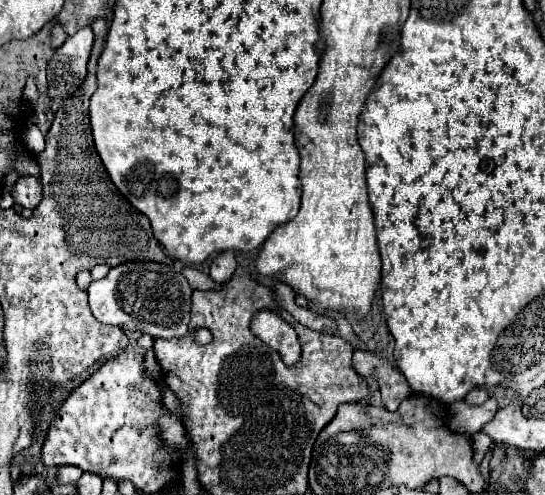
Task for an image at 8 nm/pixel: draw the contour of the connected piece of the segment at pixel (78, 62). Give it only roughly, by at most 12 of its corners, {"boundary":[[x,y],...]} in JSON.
{"boundary":[[91,27],[69,37],[47,67],[51,99],[67,97],[87,77]]}

